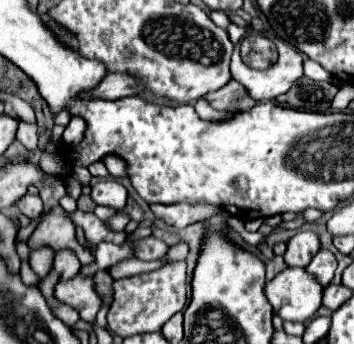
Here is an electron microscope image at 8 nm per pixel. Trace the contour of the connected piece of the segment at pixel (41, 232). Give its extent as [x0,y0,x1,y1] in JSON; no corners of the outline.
[26,206,92,264]

